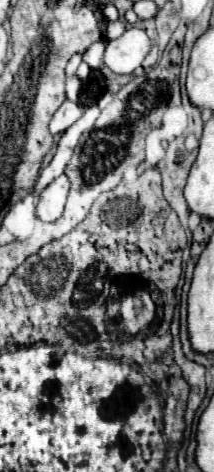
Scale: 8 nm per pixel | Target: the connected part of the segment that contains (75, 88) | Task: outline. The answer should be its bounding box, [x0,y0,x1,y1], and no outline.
[66,75,82,101]

